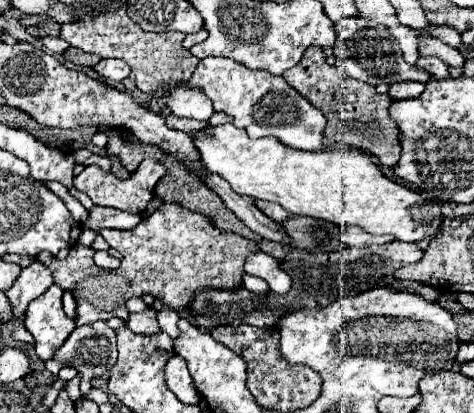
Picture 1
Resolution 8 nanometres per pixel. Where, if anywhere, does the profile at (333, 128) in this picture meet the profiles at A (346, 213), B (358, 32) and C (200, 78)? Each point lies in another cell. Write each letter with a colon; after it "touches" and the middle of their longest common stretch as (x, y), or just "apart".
A: touches (360, 151)
B: touches (354, 78)
C: touches (311, 103)

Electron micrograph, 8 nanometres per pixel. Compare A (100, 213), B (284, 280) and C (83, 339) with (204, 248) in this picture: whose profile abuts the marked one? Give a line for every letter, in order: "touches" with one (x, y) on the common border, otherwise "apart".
A: touches (120, 229)
B: touches (245, 260)
C: touches (85, 324)

